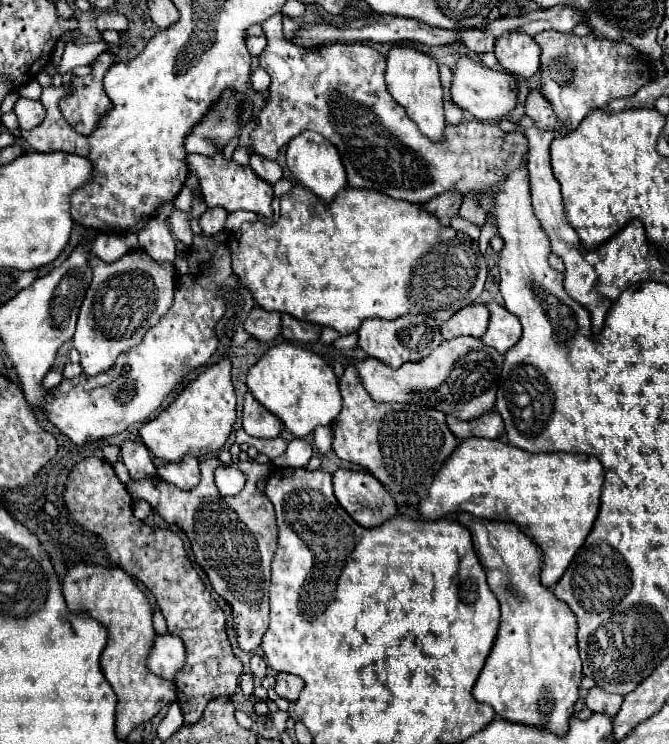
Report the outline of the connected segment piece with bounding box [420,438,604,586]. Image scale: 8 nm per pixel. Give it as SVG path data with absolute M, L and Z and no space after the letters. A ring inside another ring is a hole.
M470 438L460 442L456 454L448 458L444 470L436 474L428 496L420 502L420 514L426 520L438 520L448 512L470 512L486 520L510 520L516 522L530 538L534 538L544 552L542 584L554 586L568 564L572 562L578 548L590 534L600 508L600 494L604 484L604 468L596 456L588 454L528 454L504 440Z

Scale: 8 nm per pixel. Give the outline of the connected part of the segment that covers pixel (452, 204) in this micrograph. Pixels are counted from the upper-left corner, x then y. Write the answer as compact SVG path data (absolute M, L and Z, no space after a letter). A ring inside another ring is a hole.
M448 190L446 194L440 194L440 196L432 198L432 200L428 200L428 202L424 204L424 208L426 208L430 214L436 214L436 218L440 220L440 224L448 226L450 218L458 214L460 204L462 204L462 194L460 194L460 192L456 194L456 190Z

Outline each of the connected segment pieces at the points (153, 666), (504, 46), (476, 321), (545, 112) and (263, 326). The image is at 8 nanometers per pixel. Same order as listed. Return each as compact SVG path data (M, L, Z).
M172 634L156 636L152 656L148 658L148 668L156 676L174 682L184 664L186 664L186 648L180 642L180 638Z
M508 32L496 40L494 54L504 70L532 78L540 66L540 48L532 36L522 32Z
M482 304L466 306L464 310L458 310L448 322L440 324L440 332L444 340L456 338L456 336L476 336L480 338L488 328L488 308Z
M530 90L528 98L526 98L526 116L534 118L538 128L560 128L560 124L556 122L556 114L550 106L550 102L542 96L540 90Z
M254 306L244 322L244 328L256 340L270 342L280 332L280 316L278 316L278 312L266 312L264 308Z

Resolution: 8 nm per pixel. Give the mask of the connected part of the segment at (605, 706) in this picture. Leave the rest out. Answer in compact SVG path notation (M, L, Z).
M598 686L590 688L588 690L588 696L586 696L586 706L592 710L592 712L606 712L610 716L614 716L620 706L622 706L622 696L618 694L610 694L610 692L604 692L600 690Z

